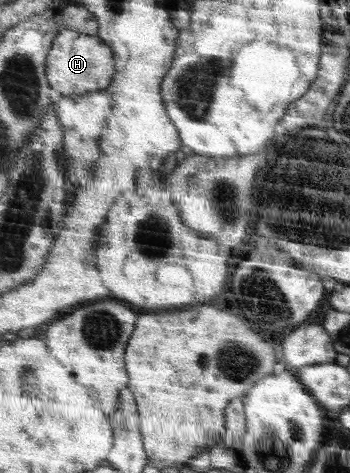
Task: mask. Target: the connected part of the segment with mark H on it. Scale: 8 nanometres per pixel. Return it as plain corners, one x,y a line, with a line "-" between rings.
63,29
55,39
54,49
48,58
48,77
52,88
63,95
84,95
105,90
112,85
118,73
114,48
99,36

